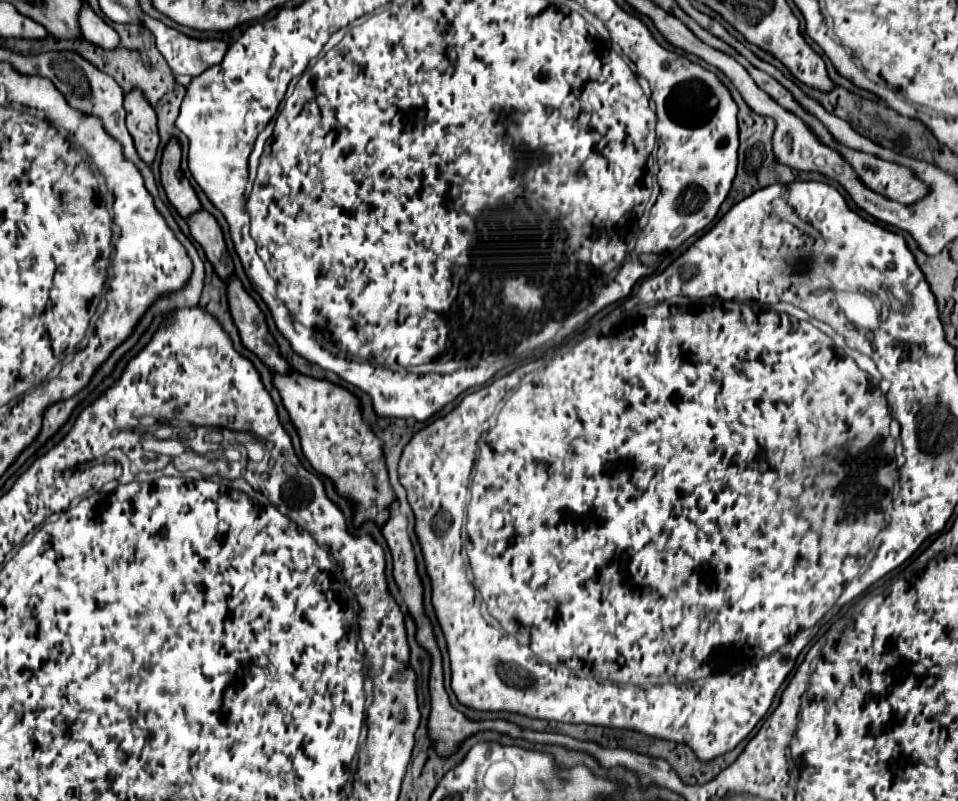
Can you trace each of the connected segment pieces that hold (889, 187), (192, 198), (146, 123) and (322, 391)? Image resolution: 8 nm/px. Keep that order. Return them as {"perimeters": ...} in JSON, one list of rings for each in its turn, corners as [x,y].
{"perimeters":[[[[832,147],[836,149],[856,171],[858,179],[874,193],[880,193],[898,203],[916,203],[922,195],[928,193],[926,185],[920,183],[906,167],[896,163],[882,161],[874,155],[852,151],[848,147]]],[[[172,137],[162,153],[162,169],[160,169],[162,179],[160,181],[162,181],[162,187],[164,187],[170,203],[178,209],[178,213],[182,217],[188,217],[190,213],[202,209],[202,205],[200,205],[190,181],[180,171],[180,155],[182,155],[180,143],[178,143],[178,139]]],[[[140,89],[124,93],[124,109],[126,109],[126,127],[134,137],[134,145],[140,157],[148,165],[152,165],[160,143],[156,129],[156,113]]],[[[294,369],[290,375],[274,373],[272,383],[282,397],[290,421],[300,437],[302,453],[312,469],[332,479],[336,493],[354,505],[354,527],[360,527],[366,521],[374,521],[382,527],[390,517],[396,493],[388,483],[384,443],[376,437],[372,425],[364,421],[360,399],[342,385],[314,379]]]]}

